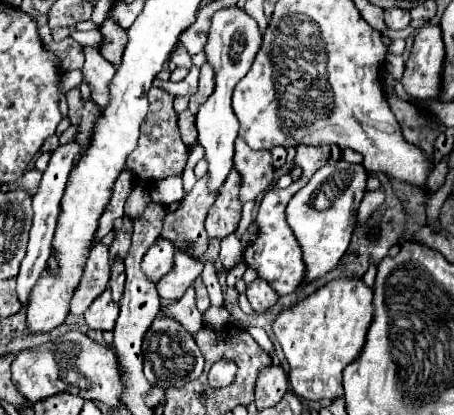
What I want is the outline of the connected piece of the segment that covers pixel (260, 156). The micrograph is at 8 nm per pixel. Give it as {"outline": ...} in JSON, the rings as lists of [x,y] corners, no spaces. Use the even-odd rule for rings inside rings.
{"outline":[[[236,138],[236,154],[234,166],[242,176],[240,198],[242,204],[248,200],[256,200],[272,182],[274,166],[270,158],[270,150],[250,150],[244,138]]]}

